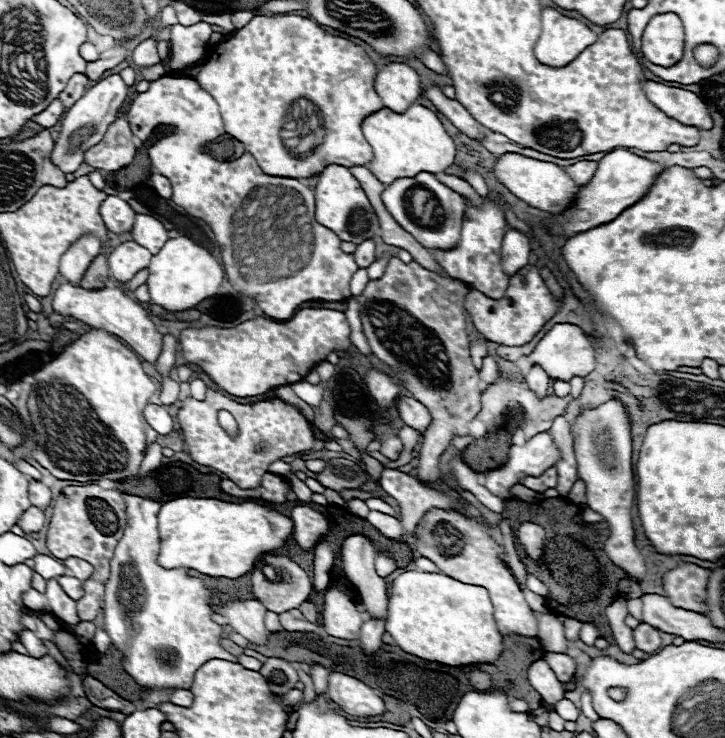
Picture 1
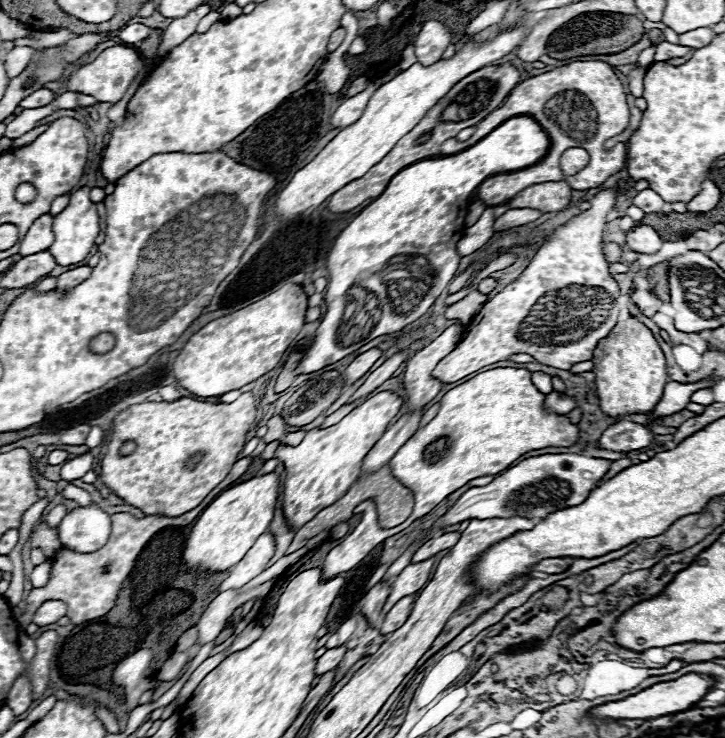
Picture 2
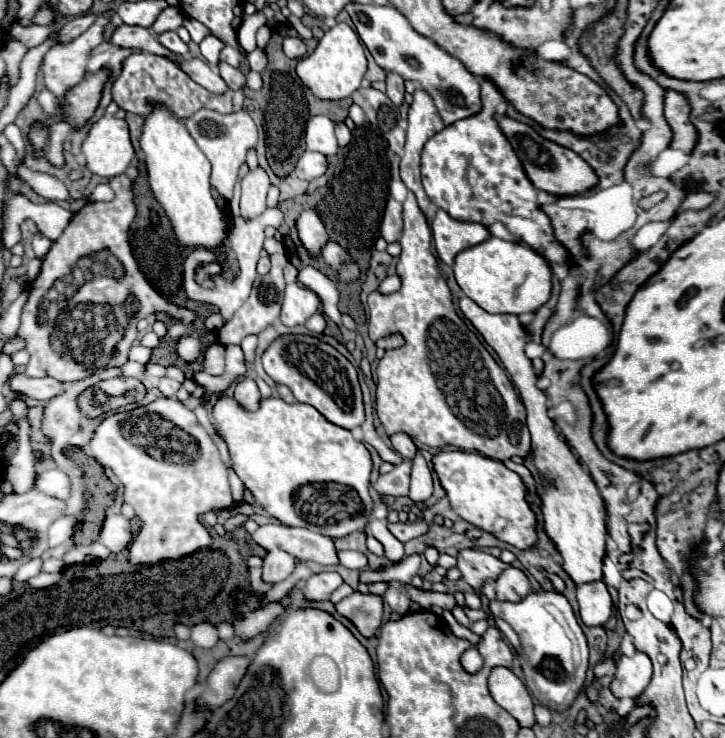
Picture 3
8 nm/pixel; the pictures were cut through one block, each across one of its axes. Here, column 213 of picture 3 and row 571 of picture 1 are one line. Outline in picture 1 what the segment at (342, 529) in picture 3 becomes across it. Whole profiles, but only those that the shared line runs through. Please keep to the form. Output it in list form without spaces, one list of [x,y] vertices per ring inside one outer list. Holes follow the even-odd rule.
[[[404,572],[392,582],[386,632],[408,654],[440,664],[488,664],[496,662],[504,644],[494,622],[494,606],[488,590],[458,582],[444,574]]]

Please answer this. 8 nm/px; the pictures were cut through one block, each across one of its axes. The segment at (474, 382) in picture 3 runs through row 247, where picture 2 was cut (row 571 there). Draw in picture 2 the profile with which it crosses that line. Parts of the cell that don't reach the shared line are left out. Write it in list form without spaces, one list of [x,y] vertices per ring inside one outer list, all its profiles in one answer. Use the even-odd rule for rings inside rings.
[[[428,558],[418,564],[408,564],[392,582],[392,592],[382,608],[382,614],[386,614],[388,608],[392,608],[392,604],[396,604],[396,600],[400,600],[408,594],[416,594],[430,580],[432,566],[434,566],[434,558]]]

